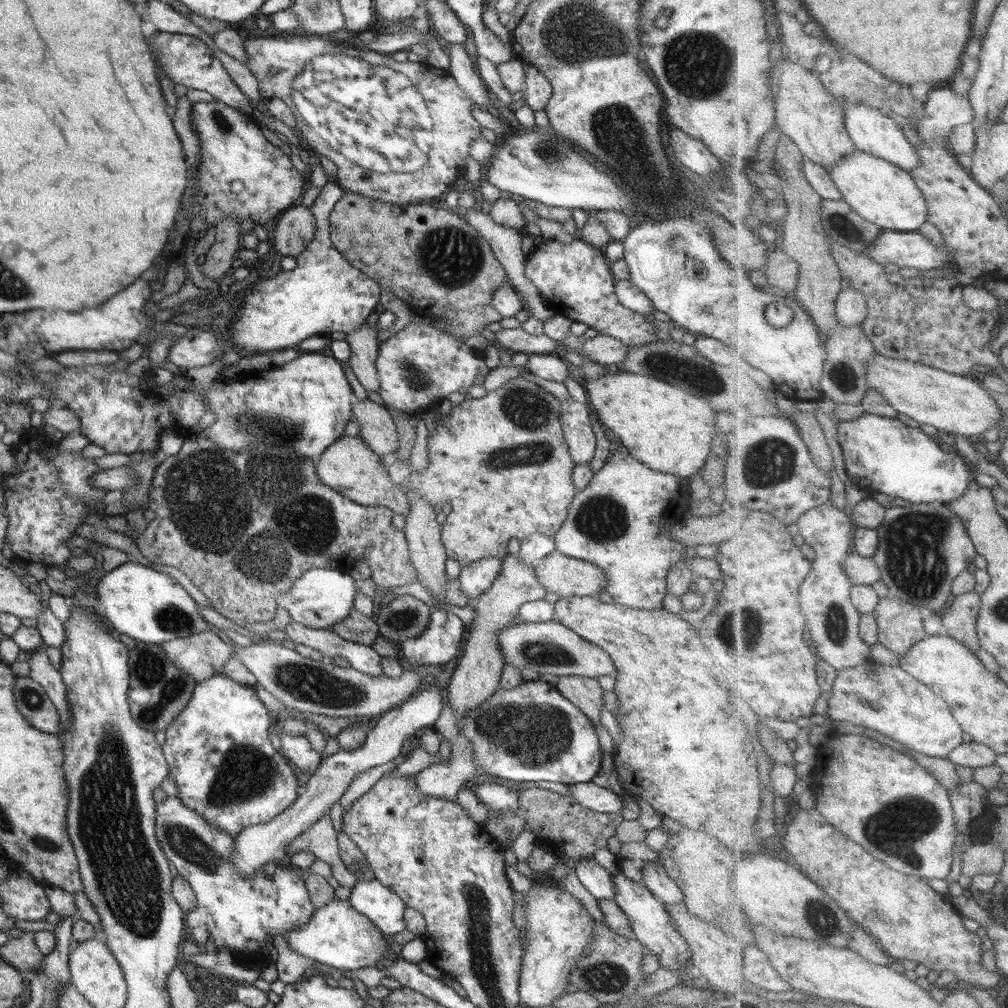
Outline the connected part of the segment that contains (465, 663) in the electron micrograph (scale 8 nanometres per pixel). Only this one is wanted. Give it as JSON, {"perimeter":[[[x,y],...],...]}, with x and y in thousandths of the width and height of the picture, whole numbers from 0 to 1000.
{"perimeter":[[[502,550],[498,556],[496,566],[488,581],[478,586],[467,599],[470,603],[470,614],[466,617],[466,631],[460,639],[460,649],[450,668],[444,677],[444,698],[448,699],[453,711],[453,721],[459,709],[474,699],[478,699],[488,688],[496,683],[496,672],[500,665],[500,650],[494,640],[494,627],[498,623],[515,619],[514,603],[520,597],[530,597],[539,594],[544,585],[534,576],[532,564],[528,559],[518,559],[514,555],[514,550]]]}

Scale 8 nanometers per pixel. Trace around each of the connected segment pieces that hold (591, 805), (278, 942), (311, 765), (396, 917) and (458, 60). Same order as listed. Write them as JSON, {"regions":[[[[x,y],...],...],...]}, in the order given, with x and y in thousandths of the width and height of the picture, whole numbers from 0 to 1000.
{"regions":[[[[587,775],[563,779],[565,790],[585,804],[613,808],[619,802],[619,796],[614,788],[609,788],[609,786],[601,781],[595,781]]],[[[280,928],[270,929],[270,936],[276,942],[276,952],[272,956],[276,964],[276,971],[279,971],[284,977],[300,973],[304,961],[318,956],[288,941]]],[[[277,720],[275,724],[278,730],[279,750],[286,753],[292,763],[297,762],[300,766],[311,768],[318,758],[318,748],[310,743],[309,737],[303,730],[284,729],[278,726]]],[[[375,872],[356,873],[345,885],[347,898],[381,927],[403,923],[402,895]]],[[[447,43],[444,56],[447,60],[444,71],[452,78],[454,86],[460,90],[460,93],[478,107],[483,107],[483,104],[488,103],[484,97],[484,87],[476,74],[470,71],[469,58],[464,54],[460,45]]]]}

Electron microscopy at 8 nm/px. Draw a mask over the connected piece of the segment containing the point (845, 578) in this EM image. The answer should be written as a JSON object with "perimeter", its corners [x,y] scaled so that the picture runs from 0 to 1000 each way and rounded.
{"perimeter":[[[823,498],[800,508],[792,520],[799,538],[811,548],[807,557],[808,565],[795,583],[796,603],[802,611],[802,622],[805,625],[803,634],[813,652],[832,666],[855,661],[865,654],[865,640],[855,631],[856,607],[846,596],[845,585],[848,579],[837,564],[839,554],[847,548],[849,518],[842,506],[833,506]]]}

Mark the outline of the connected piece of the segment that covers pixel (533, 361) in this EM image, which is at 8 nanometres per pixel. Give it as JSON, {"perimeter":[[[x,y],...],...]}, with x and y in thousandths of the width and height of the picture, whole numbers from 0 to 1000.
{"perimeter":[[[528,351],[521,362],[522,372],[533,378],[560,379],[565,369],[557,352]]]}

